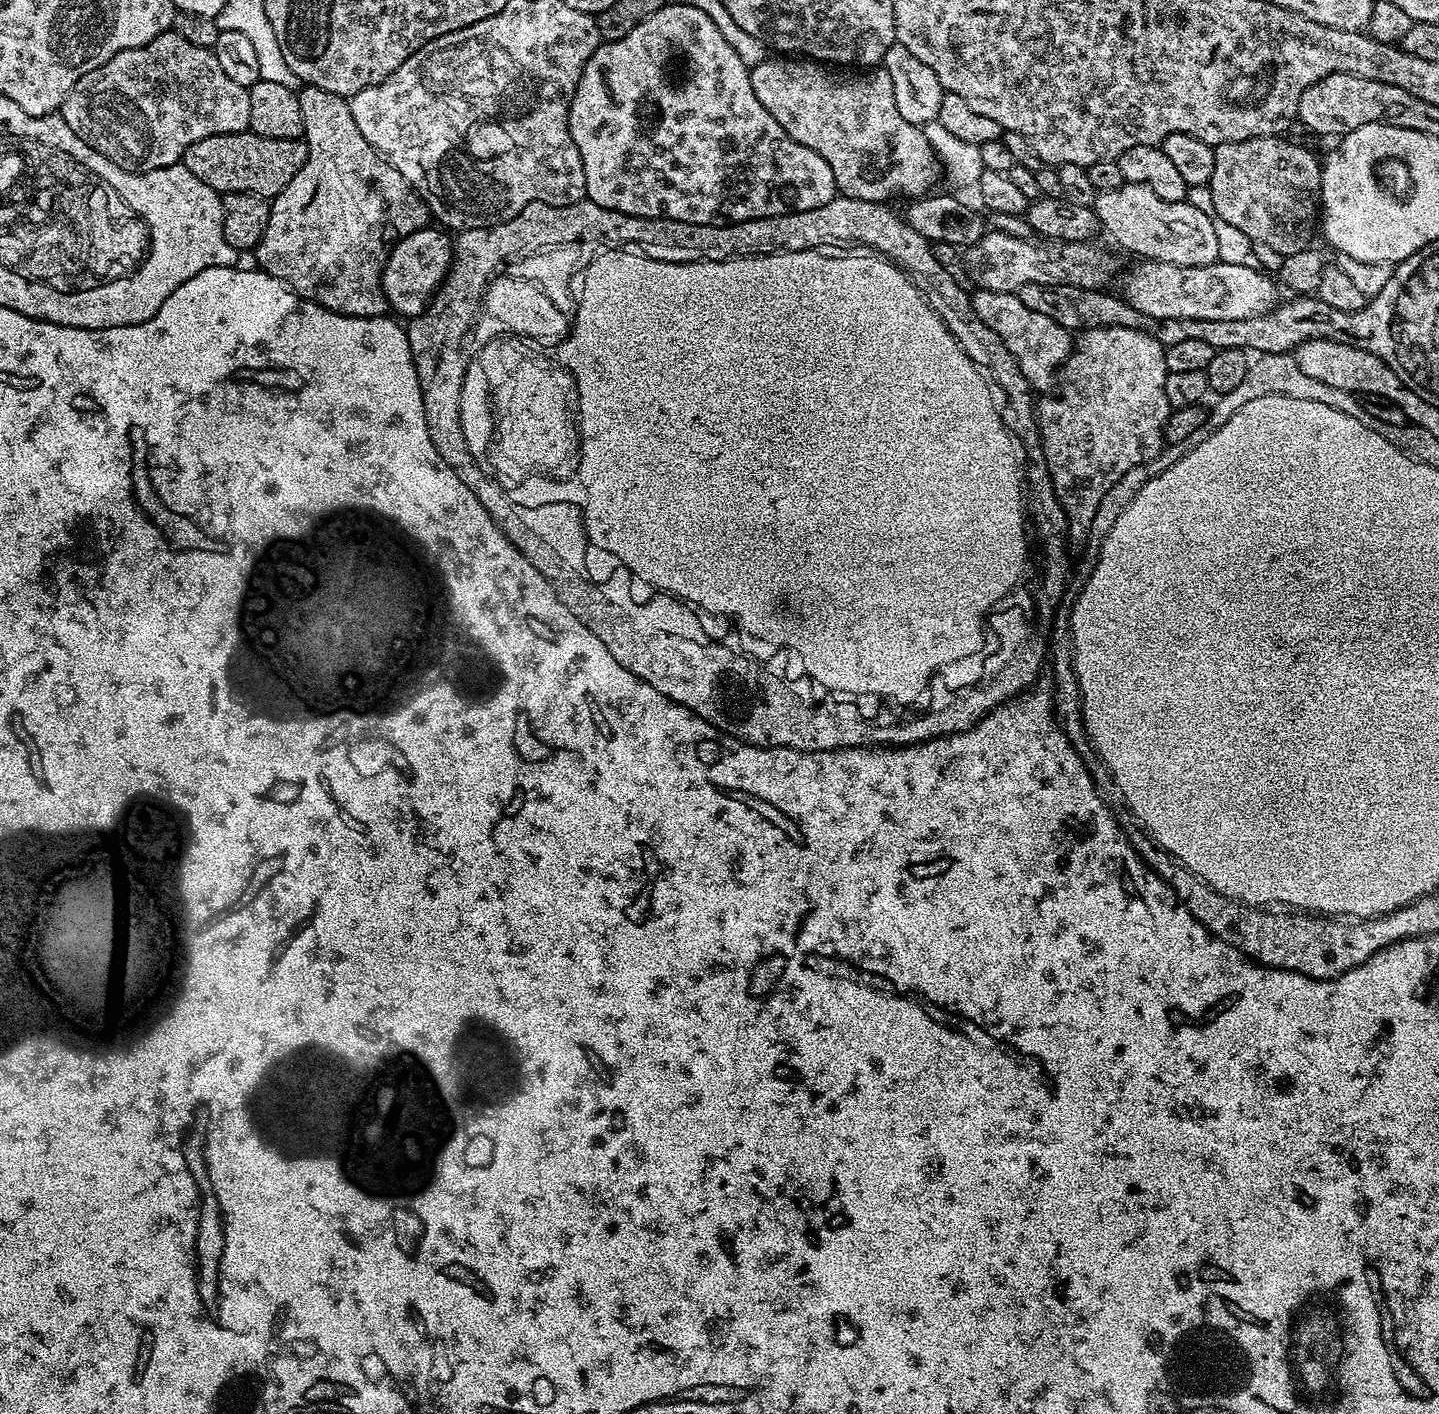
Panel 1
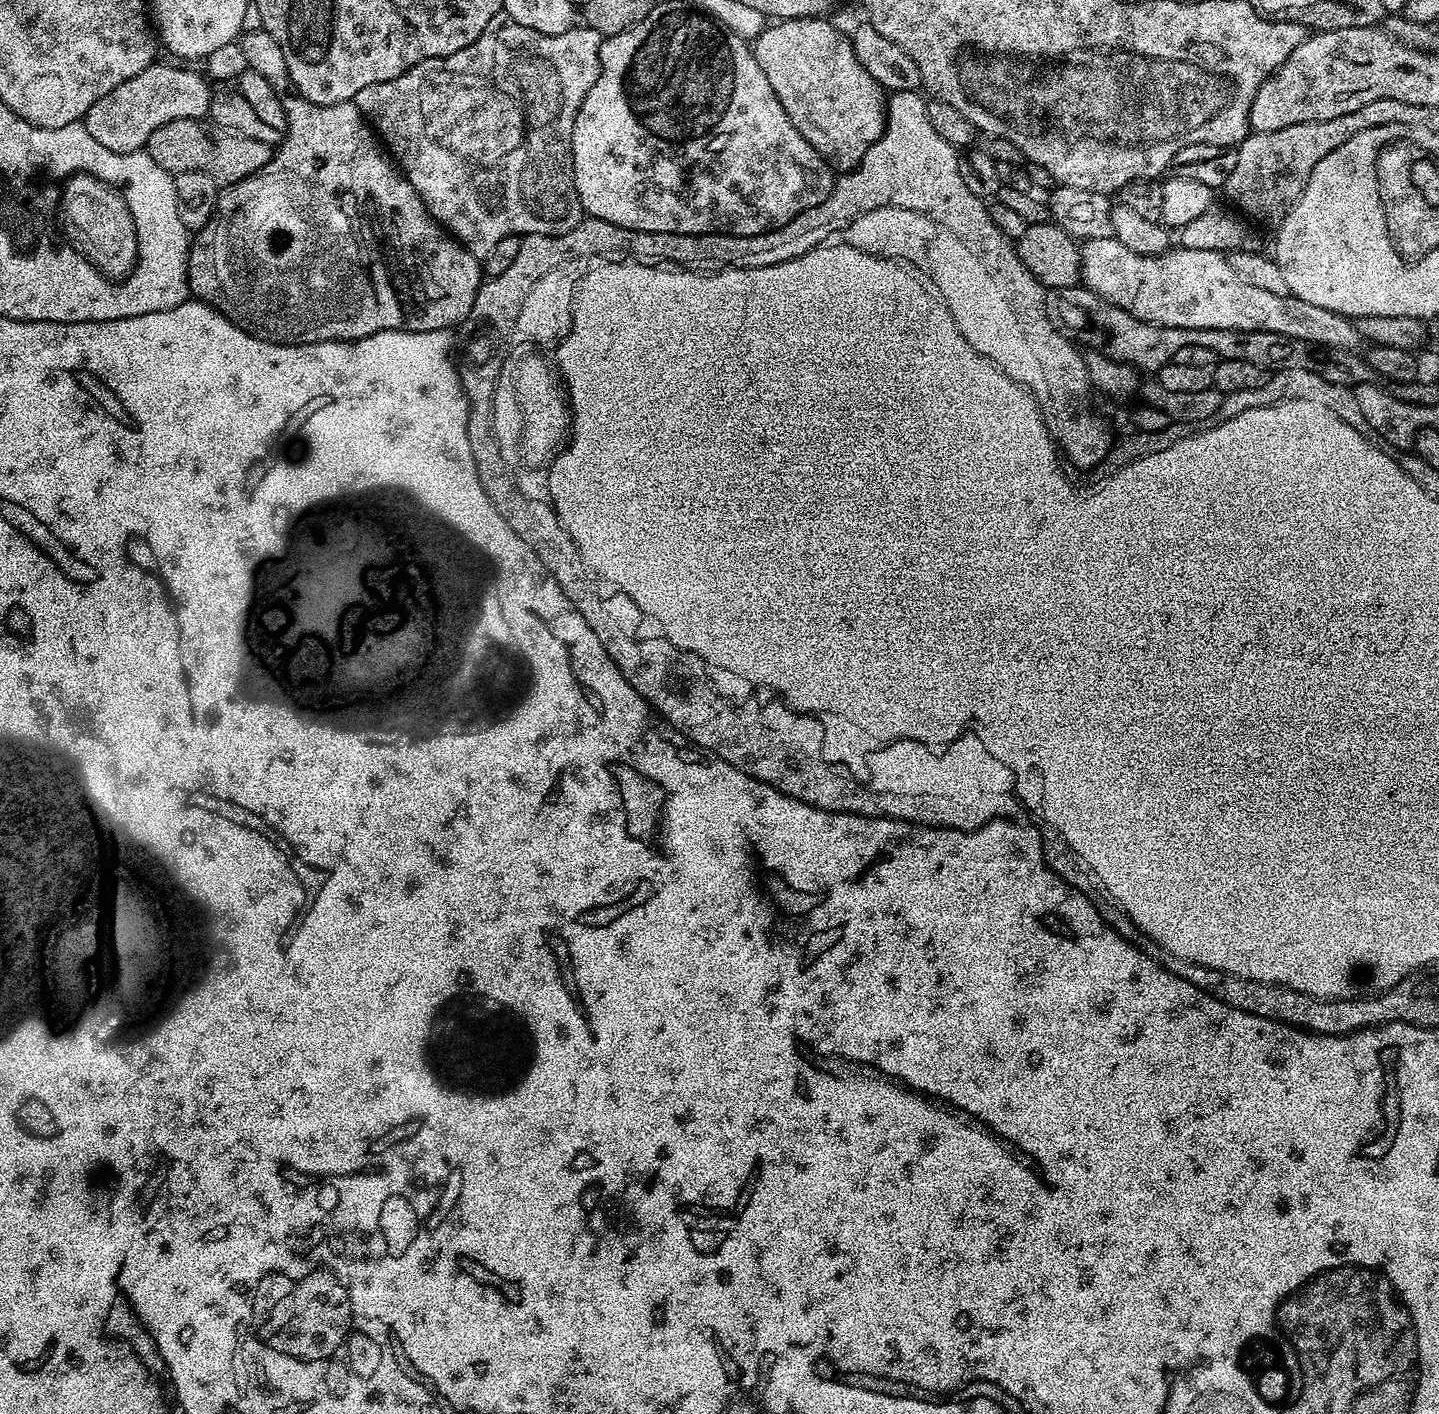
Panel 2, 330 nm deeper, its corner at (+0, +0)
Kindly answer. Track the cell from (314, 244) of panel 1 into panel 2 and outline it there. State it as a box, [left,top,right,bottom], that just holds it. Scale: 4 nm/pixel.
[188,29,484,344]

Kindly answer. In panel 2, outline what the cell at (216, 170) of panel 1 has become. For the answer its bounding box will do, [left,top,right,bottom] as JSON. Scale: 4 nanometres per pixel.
[146,119,273,185]

